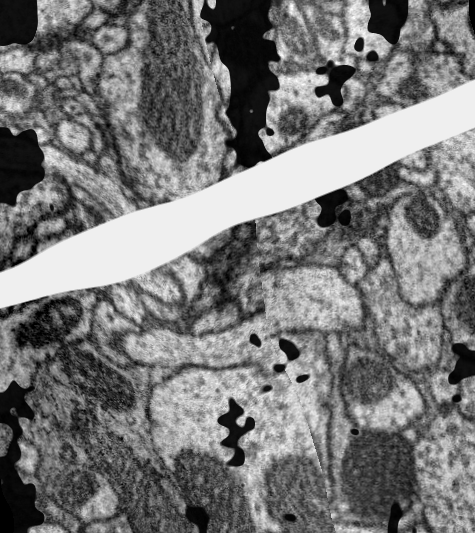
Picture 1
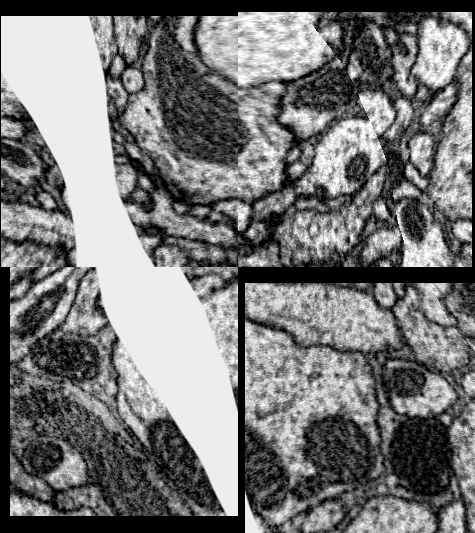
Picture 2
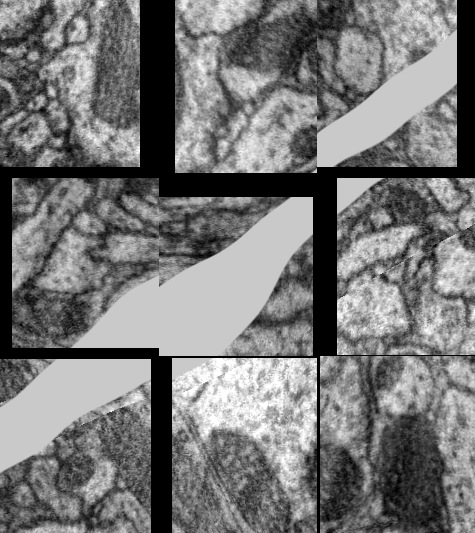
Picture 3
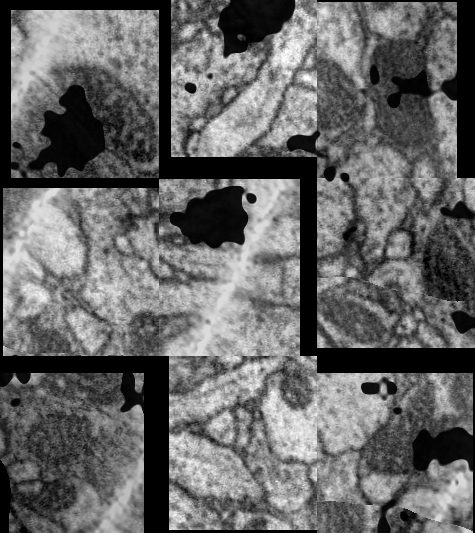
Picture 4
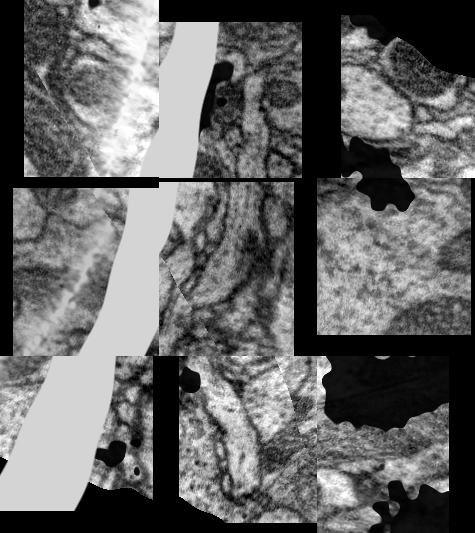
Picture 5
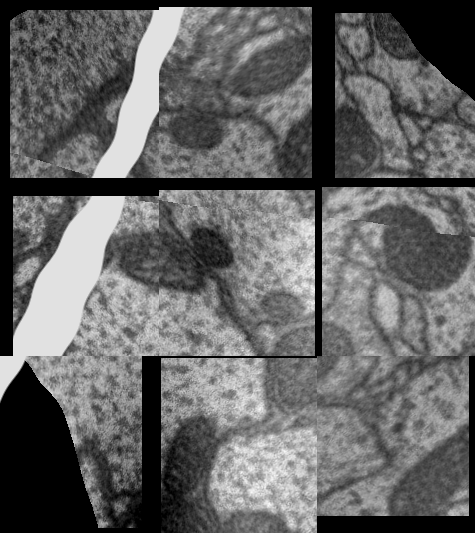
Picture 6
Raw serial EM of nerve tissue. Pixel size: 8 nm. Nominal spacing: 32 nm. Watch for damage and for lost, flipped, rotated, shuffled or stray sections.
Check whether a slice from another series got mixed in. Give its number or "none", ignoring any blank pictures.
6

